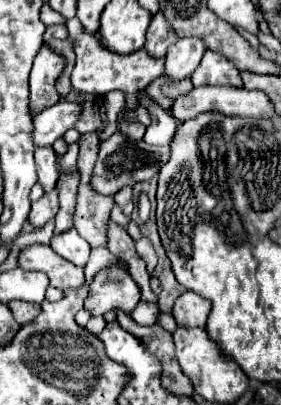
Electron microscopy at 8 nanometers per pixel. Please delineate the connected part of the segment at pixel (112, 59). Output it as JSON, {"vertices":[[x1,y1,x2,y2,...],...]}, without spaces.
{"vertices":[[70,19,66,21,66,27,70,33,76,33,76,37,80,37,80,45,76,45,76,65,72,71,72,89,78,89,80,93,88,93,88,95,106,95,110,91,124,91,126,101,124,101,124,109,118,113,118,133,122,133,124,137,128,137,130,141,140,141,144,137,146,127,138,121,130,121,126,117,128,111,134,111,140,105,140,93,156,79,164,73,164,59,152,59,146,55,144,49,138,49,136,53,130,53,128,57,116,57,114,53,108,53,106,49,100,49,100,45,96,45,96,37,84,37,84,33,80,33,80,21]]}

